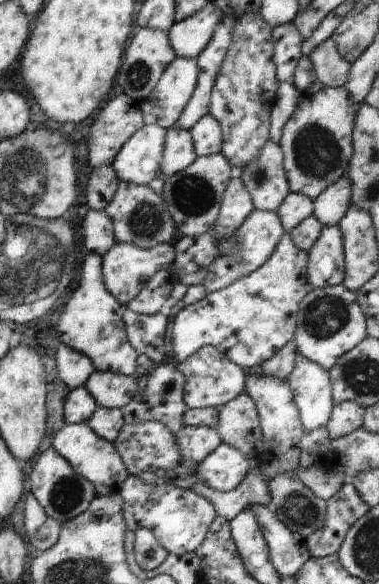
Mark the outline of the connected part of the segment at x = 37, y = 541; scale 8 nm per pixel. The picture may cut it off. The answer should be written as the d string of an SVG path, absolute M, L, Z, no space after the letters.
M31 493L25 497L24 506L26 537L31 545L42 553L53 547L53 544L59 539L61 524L45 513L45 510Z

